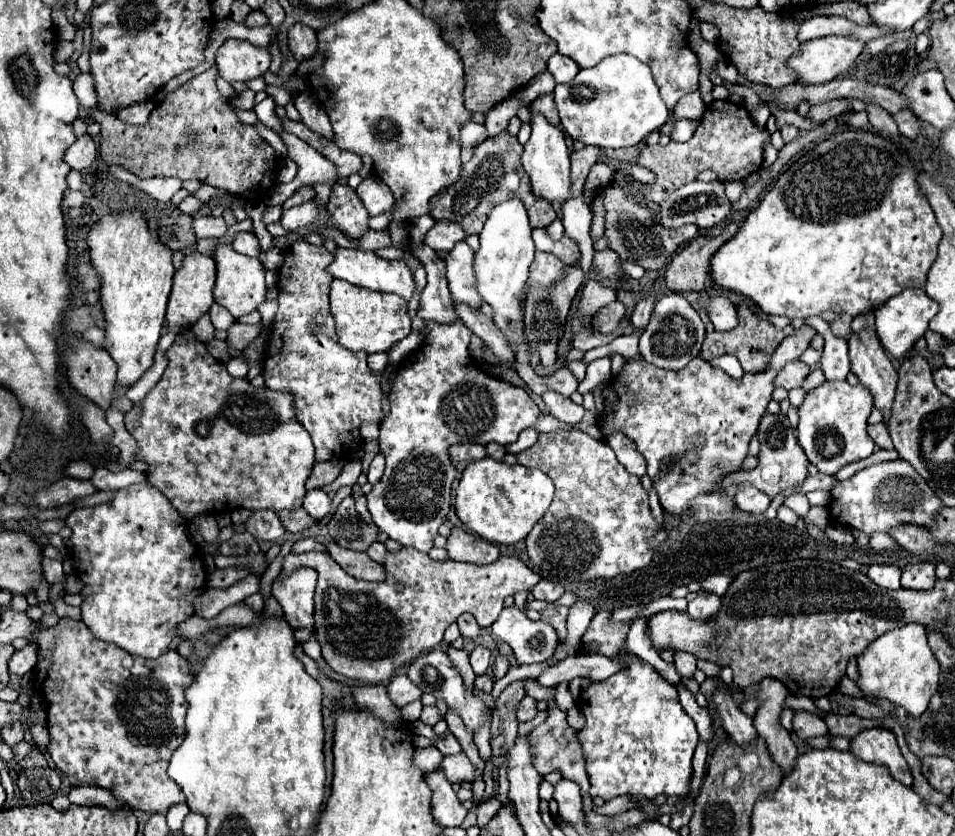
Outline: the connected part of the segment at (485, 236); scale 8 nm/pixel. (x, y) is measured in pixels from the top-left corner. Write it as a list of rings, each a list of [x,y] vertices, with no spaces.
[[[508,199],[496,205],[486,219],[480,233],[480,249],[476,251],[476,289],[486,303],[494,307],[494,323],[506,335],[510,347],[516,351],[516,343],[524,341],[522,329],[522,309],[520,309],[520,289],[528,279],[528,267],[534,261],[534,241],[532,227],[526,209],[520,199]]]

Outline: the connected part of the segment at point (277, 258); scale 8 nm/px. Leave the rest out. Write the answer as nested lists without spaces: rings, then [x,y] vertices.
[[[272,247],[270,251],[260,255],[260,261],[264,263],[266,269],[278,269],[282,265],[282,251],[278,247]]]

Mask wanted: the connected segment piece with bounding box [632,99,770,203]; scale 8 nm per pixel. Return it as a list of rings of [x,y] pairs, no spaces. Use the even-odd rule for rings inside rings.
[[[728,99],[712,101],[706,107],[706,113],[692,135],[690,141],[678,143],[670,141],[666,147],[644,147],[640,153],[640,165],[654,171],[656,181],[650,185],[632,181],[632,187],[644,195],[644,201],[662,203],[670,197],[678,187],[694,181],[698,173],[712,169],[718,173],[720,181],[744,181],[748,175],[756,173],[764,161],[764,143],[770,139],[770,131],[766,127],[758,127],[744,105],[736,105]]]

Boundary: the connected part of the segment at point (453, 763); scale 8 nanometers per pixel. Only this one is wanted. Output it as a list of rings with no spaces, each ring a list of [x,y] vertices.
[[[456,753],[456,755],[448,755],[444,757],[440,769],[444,771],[444,775],[452,781],[452,783],[462,783],[462,781],[474,781],[476,777],[476,767],[470,763],[470,759],[466,757],[466,753]]]

